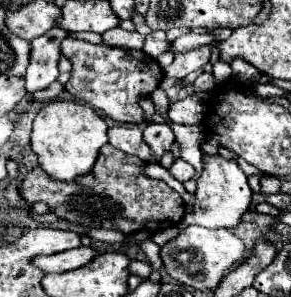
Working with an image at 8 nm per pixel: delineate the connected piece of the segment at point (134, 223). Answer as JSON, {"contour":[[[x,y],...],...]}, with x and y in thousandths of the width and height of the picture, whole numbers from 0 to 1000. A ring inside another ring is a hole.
{"contour":[[[357,488],[344,502],[337,542],[309,589],[241,616],[213,616],[165,596],[137,562],[110,569],[76,609],[69,657],[96,684],[151,677],[158,690],[172,690],[179,717],[241,751],[268,751],[289,764],[399,771],[426,791],[495,771],[536,778],[536,771],[605,764],[639,724],[632,677],[605,643],[591,643],[550,603],[502,596],[474,535],[392,502],[385,488]]]}

